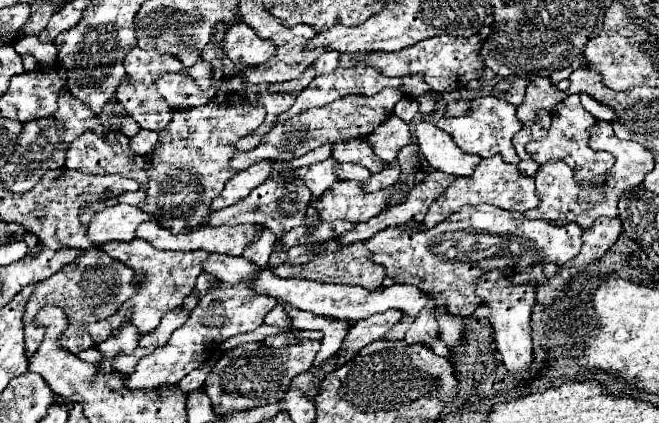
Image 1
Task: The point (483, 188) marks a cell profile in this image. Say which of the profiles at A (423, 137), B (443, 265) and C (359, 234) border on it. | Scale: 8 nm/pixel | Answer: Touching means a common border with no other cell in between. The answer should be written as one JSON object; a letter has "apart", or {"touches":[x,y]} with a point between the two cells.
{"A":{"touches":[470,175]},"B":{"touches":[466,205]},"C":{"touches":[435,200]}}

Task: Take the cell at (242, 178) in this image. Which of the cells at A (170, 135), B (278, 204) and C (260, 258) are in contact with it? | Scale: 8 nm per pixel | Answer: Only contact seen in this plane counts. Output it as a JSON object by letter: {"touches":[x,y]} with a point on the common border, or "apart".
{"A":{"touches":[223,187]},"B":{"touches":[244,197]},"C":"apart"}

